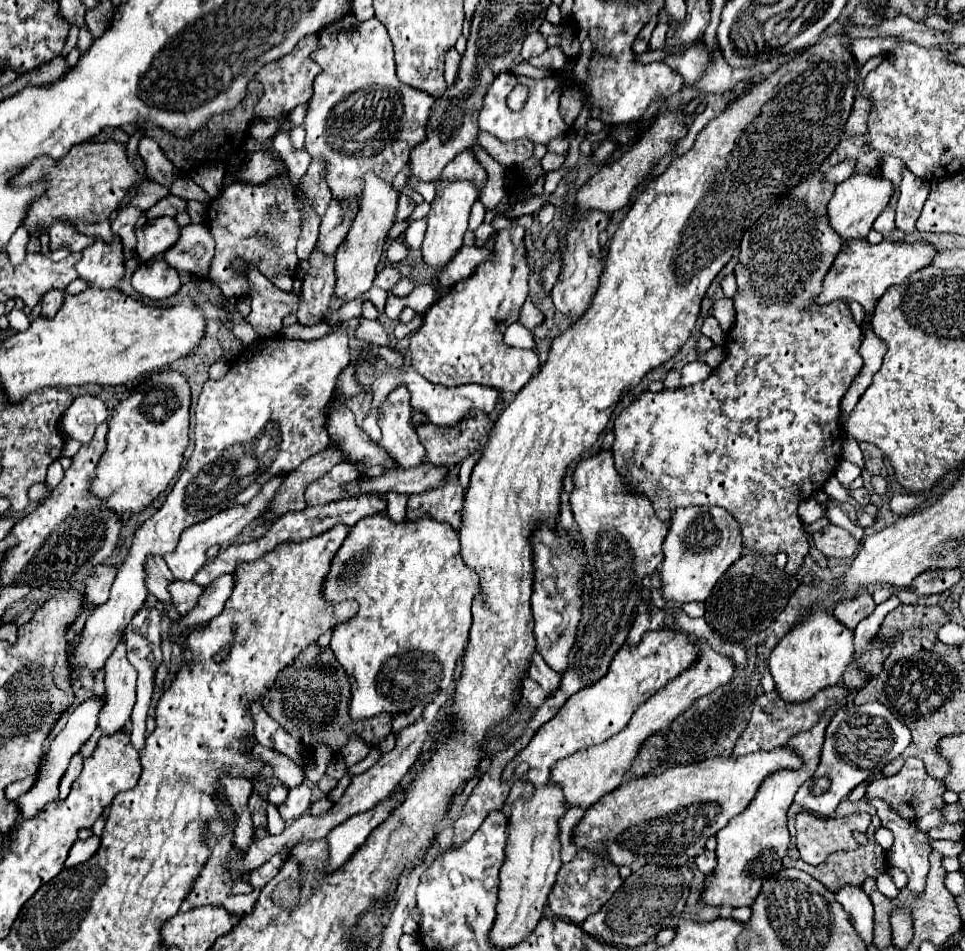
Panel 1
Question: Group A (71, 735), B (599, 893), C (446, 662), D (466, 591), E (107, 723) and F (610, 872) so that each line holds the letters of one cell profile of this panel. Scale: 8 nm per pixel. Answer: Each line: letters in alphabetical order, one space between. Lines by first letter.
A
B F
C D
E

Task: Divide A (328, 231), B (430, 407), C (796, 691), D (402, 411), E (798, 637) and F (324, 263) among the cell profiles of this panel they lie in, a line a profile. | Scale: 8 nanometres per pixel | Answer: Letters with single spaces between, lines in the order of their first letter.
A
B
C E
D
F

